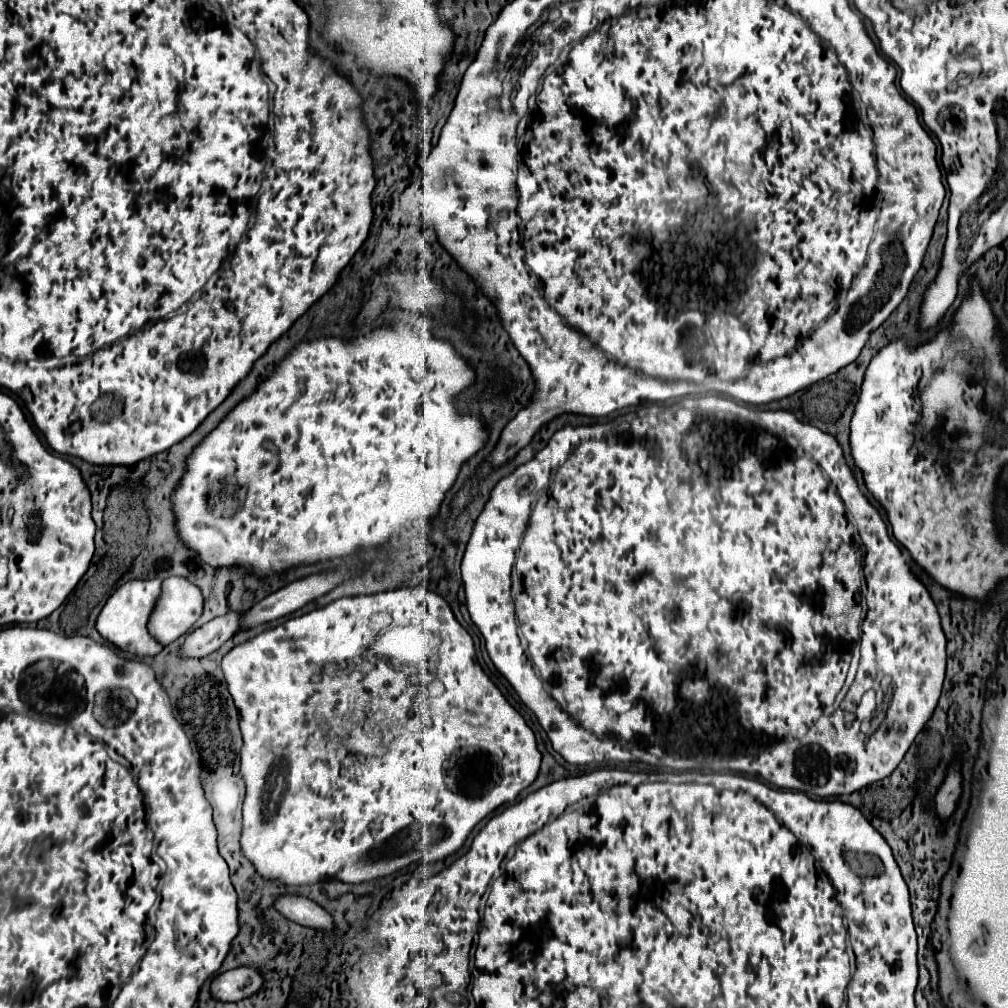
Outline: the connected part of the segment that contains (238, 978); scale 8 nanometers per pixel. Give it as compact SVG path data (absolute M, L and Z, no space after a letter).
M242 966L220 974L212 982L210 990L212 990L212 996L222 1002L240 1002L244 998L258 994L262 984L264 984L264 976L256 968Z

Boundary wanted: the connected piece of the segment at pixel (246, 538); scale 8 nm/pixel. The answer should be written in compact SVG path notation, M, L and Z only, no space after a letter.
M404 324L392 328L366 328L350 342L338 338L320 338L314 342L302 342L290 356L286 356L274 374L258 386L258 390L240 402L192 452L188 458L188 472L180 480L174 494L174 514L178 522L178 532L184 544L200 554L200 558L210 566L248 566L258 576L268 576L278 570L314 564L320 560L342 558L352 554L360 546L380 546L406 524L414 524L422 530L422 536L428 532L428 520L438 514L444 494L452 488L460 466L474 456L486 440L484 424L476 416L458 416L454 406L454 394L462 392L470 382L474 382L474 370L462 360L454 348L442 340L436 340L430 334L428 326L406 328Z

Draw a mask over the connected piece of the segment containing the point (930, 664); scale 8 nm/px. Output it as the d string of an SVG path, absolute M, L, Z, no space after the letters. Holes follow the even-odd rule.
M716 390L670 398L657 402L656 408L652 404L634 414L618 416L610 422L610 430L608 422L590 426L564 426L558 430L546 448L542 448L542 452L538 452L530 462L518 466L510 476L502 478L490 492L490 500L478 516L464 552L462 582L470 618L486 640L490 660L512 684L522 702L538 716L538 722L546 730L552 748L568 764L582 766L642 760L672 770L732 770L760 776L762 780L786 790L800 790L820 798L842 796L852 794L866 784L878 782L896 770L912 746L912 740L932 718L942 692L946 670L946 636L940 626L936 604L932 602L924 584L918 582L910 572L900 548L888 536L886 524L878 510L860 492L850 468L844 462L842 448L836 438L810 423L798 420L792 411L742 408L736 403L736 398L732 398L732 394ZM514 564L520 580L520 592L516 598L512 598L510 580ZM864 577L868 586L868 614L862 622L860 590ZM858 640L860 664L854 681L863 683L870 676L892 676L894 696L884 722L866 740L844 736L840 742L838 732L834 732L834 736L826 734L825 742L820 742L820 736L806 738L808 730L822 716L822 698L836 698L836 694L842 690L852 660L852 646Z

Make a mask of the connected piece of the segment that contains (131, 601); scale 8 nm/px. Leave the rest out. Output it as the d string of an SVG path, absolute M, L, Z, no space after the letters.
M148 578L148 580L130 580L116 588L116 592L106 600L96 628L102 634L104 640L116 644L122 650L128 650L136 656L156 656L162 652L162 644L156 642L154 636L148 632L148 620L152 616L152 610L156 606L156 600L160 598L162 592L162 580L160 578Z

